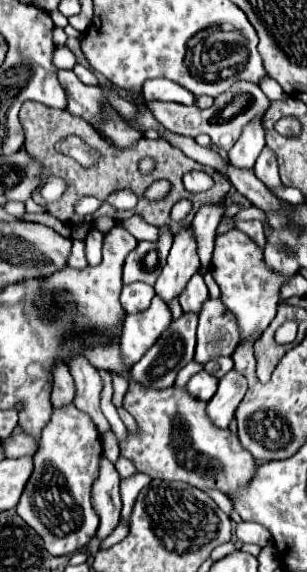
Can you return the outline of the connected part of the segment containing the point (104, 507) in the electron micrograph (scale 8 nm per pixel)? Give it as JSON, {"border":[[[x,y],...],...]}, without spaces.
{"border":[[[102,457],[100,461],[100,475],[92,489],[92,505],[100,517],[98,539],[106,539],[118,527],[122,511],[120,477],[114,465],[106,457]]]}

